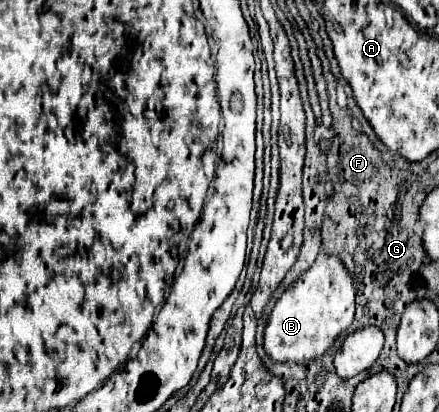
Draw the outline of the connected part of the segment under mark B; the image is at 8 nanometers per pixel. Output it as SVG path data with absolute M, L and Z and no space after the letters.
M320 252L316 262L306 272L302 272L300 278L296 282L292 282L274 302L274 308L272 308L266 328L264 328L264 350L276 362L292 360L298 364L306 364L310 360L316 360L332 346L332 342L338 338L338 334L350 326L348 320L354 320L354 296L356 296L356 290L354 290L350 272L344 266L344 262L336 254Z

